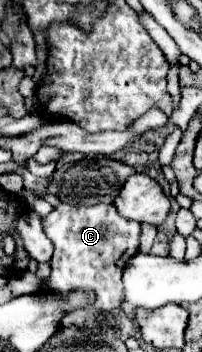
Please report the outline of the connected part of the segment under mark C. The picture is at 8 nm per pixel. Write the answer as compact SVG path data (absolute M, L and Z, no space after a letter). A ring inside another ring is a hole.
M58 204L46 218L42 218L46 236L54 244L54 256L50 260L52 274L44 286L66 292L70 288L94 288L96 302L84 310L74 310L64 318L64 326L76 324L84 330L98 332L96 314L114 312L122 304L122 270L138 252L140 224L126 220L118 214L114 204L96 204L96 206L70 206Z

